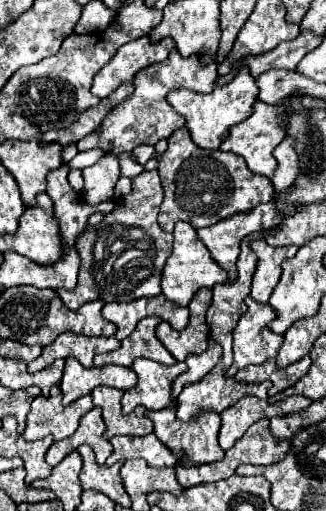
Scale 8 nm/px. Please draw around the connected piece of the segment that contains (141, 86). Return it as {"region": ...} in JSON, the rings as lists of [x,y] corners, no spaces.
{"region":[[[177,48],[171,50],[167,60],[163,60],[159,64],[151,64],[133,76],[133,80],[131,80],[131,84],[135,88],[133,94],[129,98],[125,98],[123,102],[119,102],[119,106],[115,106],[107,114],[107,118],[103,118],[99,134],[87,134],[83,140],[77,142],[77,148],[81,152],[91,150],[91,148],[101,148],[107,154],[121,154],[121,152],[131,154],[133,148],[139,144],[155,146],[159,140],[169,138],[177,128],[185,126],[185,118],[181,114],[177,114],[173,110],[173,106],[165,100],[167,92],[175,90],[175,88],[189,88],[195,92],[211,92],[217,76],[219,74],[217,74],[215,62],[203,64],[199,54],[191,54],[191,56],[183,58],[177,52]]]}

